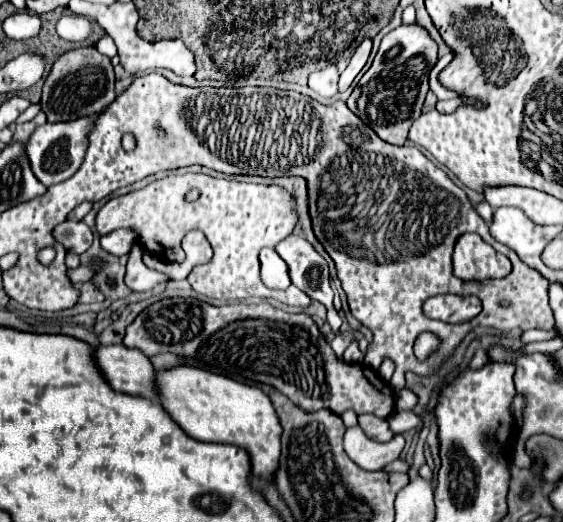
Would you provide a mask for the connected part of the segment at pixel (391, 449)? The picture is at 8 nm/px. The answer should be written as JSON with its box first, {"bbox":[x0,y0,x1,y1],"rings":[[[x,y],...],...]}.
{"bbox":[344,427,404,471],"rings":[[[352,427],[344,435],[344,449],[348,457],[354,463],[358,463],[362,469],[378,471],[400,457],[404,449],[404,437],[394,435],[392,441],[378,443],[378,441],[368,439],[360,427]]]}

